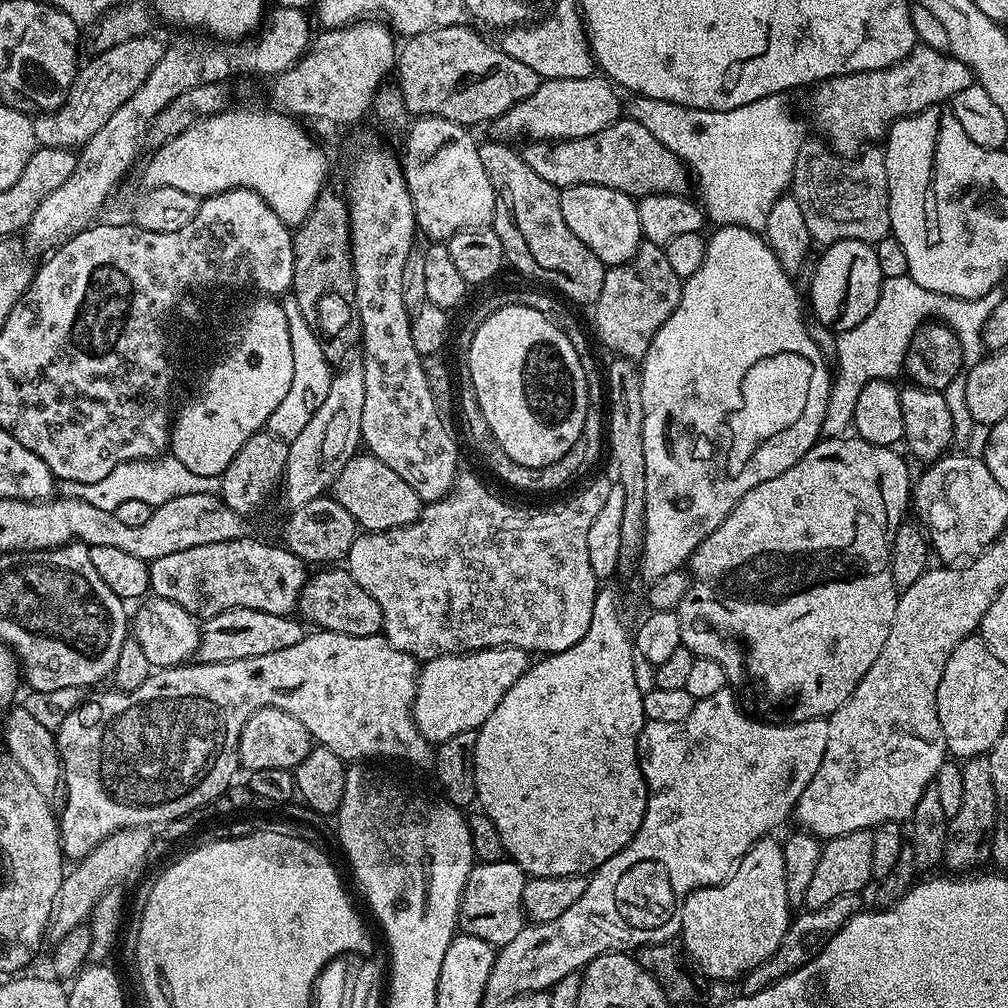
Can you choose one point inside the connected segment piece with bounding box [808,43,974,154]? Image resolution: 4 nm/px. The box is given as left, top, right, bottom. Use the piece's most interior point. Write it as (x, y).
(852, 109)

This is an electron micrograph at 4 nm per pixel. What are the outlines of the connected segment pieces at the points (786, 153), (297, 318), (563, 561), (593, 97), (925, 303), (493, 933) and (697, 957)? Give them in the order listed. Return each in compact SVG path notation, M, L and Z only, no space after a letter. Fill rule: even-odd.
M633 95L632 101L627 101L626 116L627 119L634 122L642 122L642 126L646 126L646 130L650 130L650 134L654 134L654 138L658 138L658 142L662 142L662 146L666 146L666 150L670 150L678 159L683 162L689 173L694 177L694 184L700 187L699 203L704 209L705 217L709 221L713 220L713 225L723 226L726 224L736 224L739 228L749 228L752 232L763 233L766 226L766 218L770 218L770 206L774 206L774 202L778 202L778 198L785 195L789 191L792 183L792 172L796 168L796 159L798 159L798 150L804 145L806 133L804 128L788 113L788 104L784 101L783 95L767 96L766 98L758 98L754 102L750 102L746 106L738 106L734 110L726 110L725 112L711 112L710 110L702 110L701 108L687 108L681 104L674 102L666 102L658 98L650 98L649 96Z
M290 294L282 300L286 310L286 322L290 330L290 350L294 350L294 378L290 378L290 390L286 390L286 398L270 416L267 429L282 437L285 442L290 442L298 436L310 418L318 410L330 390L334 368L329 364L326 354L322 354L318 338L310 326L306 326L306 318L302 318L302 310L298 310L298 302Z
M461 471L456 477L451 492L440 500L425 503L420 510L420 516L401 528L390 528L385 532L364 532L357 535L350 546L346 557L346 571L382 606L384 627L382 635L398 650L416 657L417 661L433 660L439 656L455 656L466 652L477 652L483 648L498 646L514 646L529 654L551 654L570 650L574 642L582 642L582 638L590 630L590 618L594 614L594 602L598 591L598 581L594 569L590 567L588 556L588 535L594 518L602 510L612 489L613 481L604 476L597 478L593 484L588 484L569 504L560 504L557 508L548 508L543 512L540 508L515 508L504 500L499 500L478 477L472 472Z
M594 74L590 78L558 78L557 80L541 79L538 90L530 94L522 102L510 106L496 120L491 121L495 135L504 142L531 142L533 140L573 140L574 138L586 138L586 134L594 134L606 126L610 126L622 116L621 93L617 91L611 80L603 75Z
M909 275L885 279L880 286L880 297L874 310L870 310L870 314L866 314L858 326L837 335L832 381L832 387L836 390L836 404L828 404L826 418L822 418L821 437L842 436L852 428L852 364L856 364L856 372L864 372L864 352L884 352L884 340L888 340L888 336L896 336L896 312L944 312L940 320L947 324L951 332L955 332L956 336L964 336L964 340L976 340L976 332L982 332L990 310L998 306L1000 299L1001 293L996 290L967 300L926 290L926 286L918 286L918 282L914 282Z
M510 858L485 864L473 863L460 903L459 931L466 936L482 938L482 942L490 942L497 950L503 948L506 942L514 942L514 937L522 934L526 926L525 883L526 873Z
M772 839L756 843L723 884L694 890L680 905L678 936L682 947L709 981L739 981L774 955L788 932L790 905L784 846L779 839Z

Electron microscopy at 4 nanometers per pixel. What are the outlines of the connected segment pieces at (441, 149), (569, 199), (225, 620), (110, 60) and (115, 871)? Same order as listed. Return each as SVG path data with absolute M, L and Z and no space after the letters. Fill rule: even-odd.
M422 116L411 121L407 129L408 141L402 151L404 177L410 190L410 198L416 211L416 227L424 232L432 242L447 242L455 232L463 232L466 228L487 228L491 225L492 215L496 212L496 195L490 178L486 178L486 170L482 166L482 158L478 140L471 136L469 129L463 124L455 124L446 118Z
M579 184L561 191L560 205L562 206L562 218L566 218L566 226L574 230L576 237L604 265L611 266L626 262L640 248L642 237L636 209L637 201L633 197L606 186Z
M231 608L222 614L211 616L209 620L203 621L195 659L201 664L217 664L227 660L254 658L258 654L274 654L274 650L286 650L290 646L295 646L297 642L302 642L305 634L305 625L295 615L279 616L278 614L266 614L266 610Z
M156 34L130 38L130 42L122 42L105 52L96 52L88 65L81 67L76 73L76 81L68 92L62 107L54 112L41 112L32 121L37 145L45 148L79 149L103 124L146 82L146 74L158 66L158 58L162 58L166 44Z
M151 827L146 828L123 828L118 830L114 834L110 834L108 837L99 844L89 856L84 857L75 865L76 868L67 873L62 882L62 886L58 886L58 894L54 898L54 906L52 907L52 913L48 919L48 930L46 933L49 941L55 942L66 938L66 934L70 934L70 930L74 930L74 926L85 923L88 917L92 915L92 908L96 905L98 898L102 898L102 894L108 891L109 888L119 885L120 879L123 876L128 876L144 859L148 856L148 851L152 848L152 834L154 838L154 832Z

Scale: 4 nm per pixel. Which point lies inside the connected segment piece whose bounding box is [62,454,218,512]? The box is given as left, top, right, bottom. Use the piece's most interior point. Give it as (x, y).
(155, 480)

